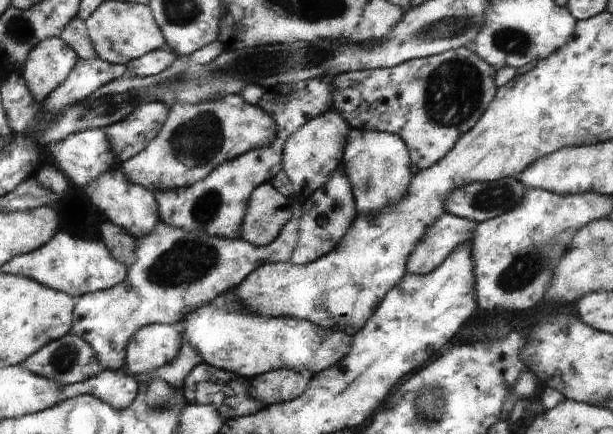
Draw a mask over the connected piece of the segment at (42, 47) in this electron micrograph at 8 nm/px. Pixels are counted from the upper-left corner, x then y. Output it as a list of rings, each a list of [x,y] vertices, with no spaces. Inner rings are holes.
[[[51,37],[42,39],[34,49],[30,49],[28,59],[18,72],[28,82],[30,93],[43,102],[66,81],[78,60],[77,52],[68,42]]]

